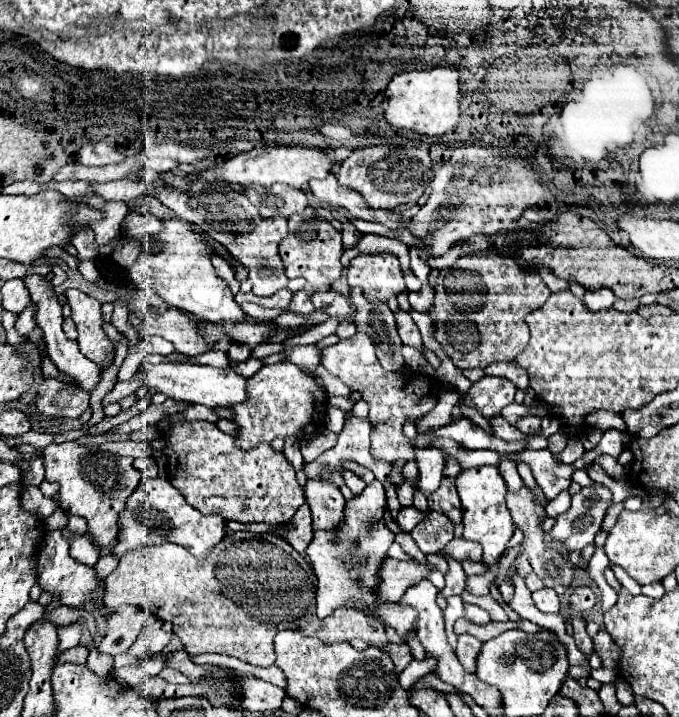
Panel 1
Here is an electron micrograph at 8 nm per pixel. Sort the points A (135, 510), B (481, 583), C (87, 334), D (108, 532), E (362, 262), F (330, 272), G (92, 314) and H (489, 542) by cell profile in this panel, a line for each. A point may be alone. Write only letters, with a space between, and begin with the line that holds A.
A
B
C G
D
E
F
H

